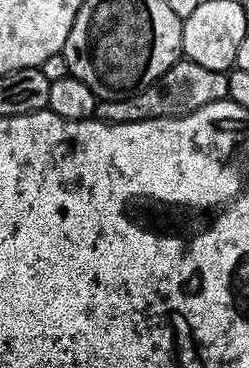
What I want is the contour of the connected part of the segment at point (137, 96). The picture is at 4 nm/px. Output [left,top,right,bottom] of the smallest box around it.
[94,58,229,124]

